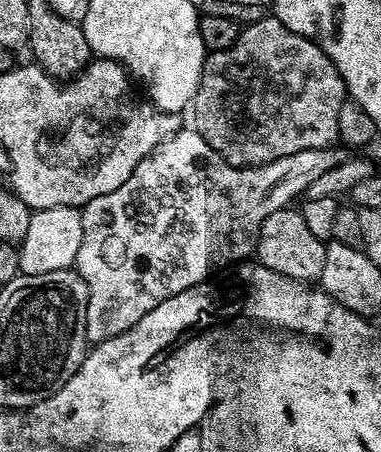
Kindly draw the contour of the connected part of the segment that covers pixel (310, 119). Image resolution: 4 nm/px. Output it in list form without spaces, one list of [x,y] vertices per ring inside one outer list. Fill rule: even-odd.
[[[263,17],[247,22],[231,48],[207,54],[192,104],[192,127],[233,167],[259,167],[304,149],[335,146],[339,142],[340,107],[347,99],[344,81],[324,49],[317,47],[313,39],[292,33],[279,19]]]

